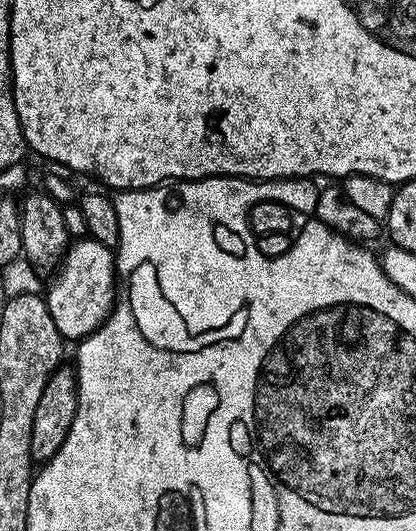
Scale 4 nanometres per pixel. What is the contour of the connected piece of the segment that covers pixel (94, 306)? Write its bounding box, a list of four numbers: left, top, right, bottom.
[46,238,118,342]

